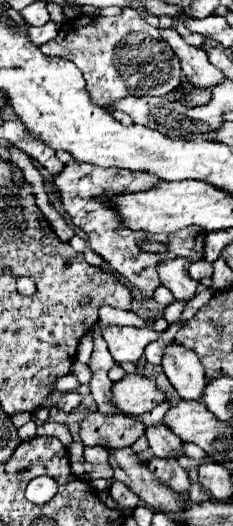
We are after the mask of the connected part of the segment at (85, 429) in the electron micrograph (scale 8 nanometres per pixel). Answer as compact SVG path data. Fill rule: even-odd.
M92 411L80 423L80 439L84 445L122 449L130 447L142 435L144 435L144 423L124 413L104 415L100 411Z

